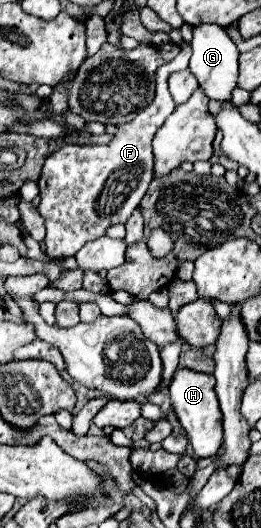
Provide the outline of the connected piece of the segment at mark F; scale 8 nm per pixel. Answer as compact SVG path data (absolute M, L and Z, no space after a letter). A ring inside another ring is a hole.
M182 45L178 57L156 71L156 97L152 105L138 113L130 123L118 125L110 143L62 145L46 159L38 181L42 197L38 211L46 219L44 247L50 259L76 255L84 243L102 237L110 225L126 223L132 211L140 205L152 181L152 137L176 107L166 81L170 73L186 69L188 61L190 45Z

